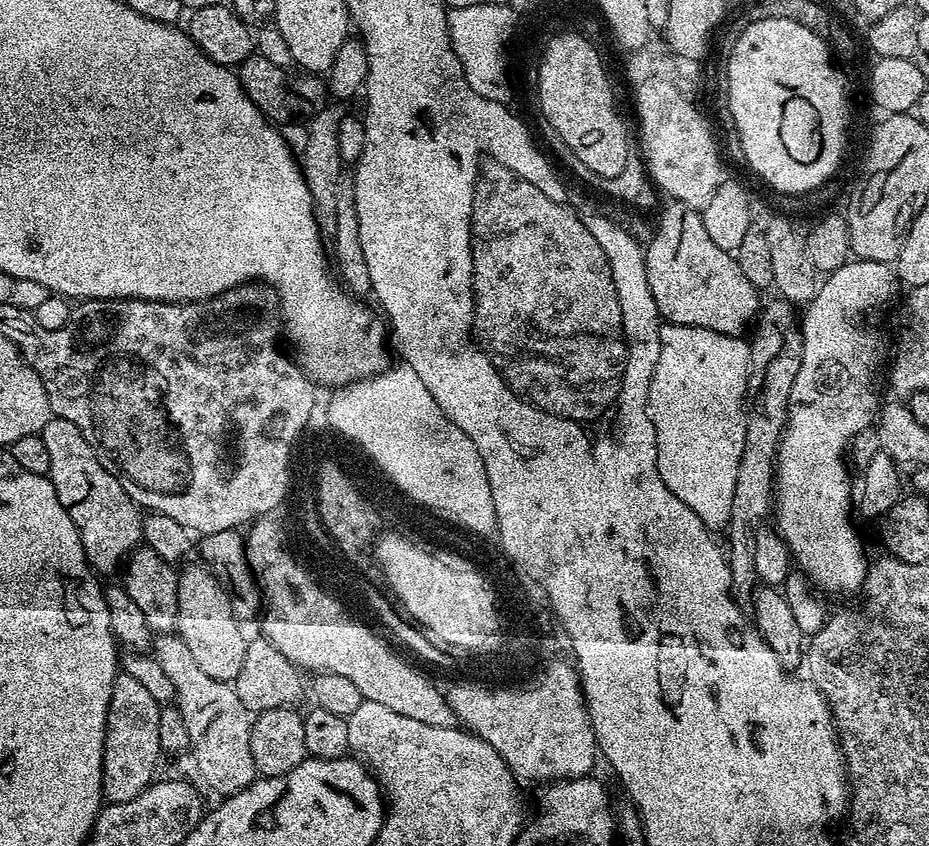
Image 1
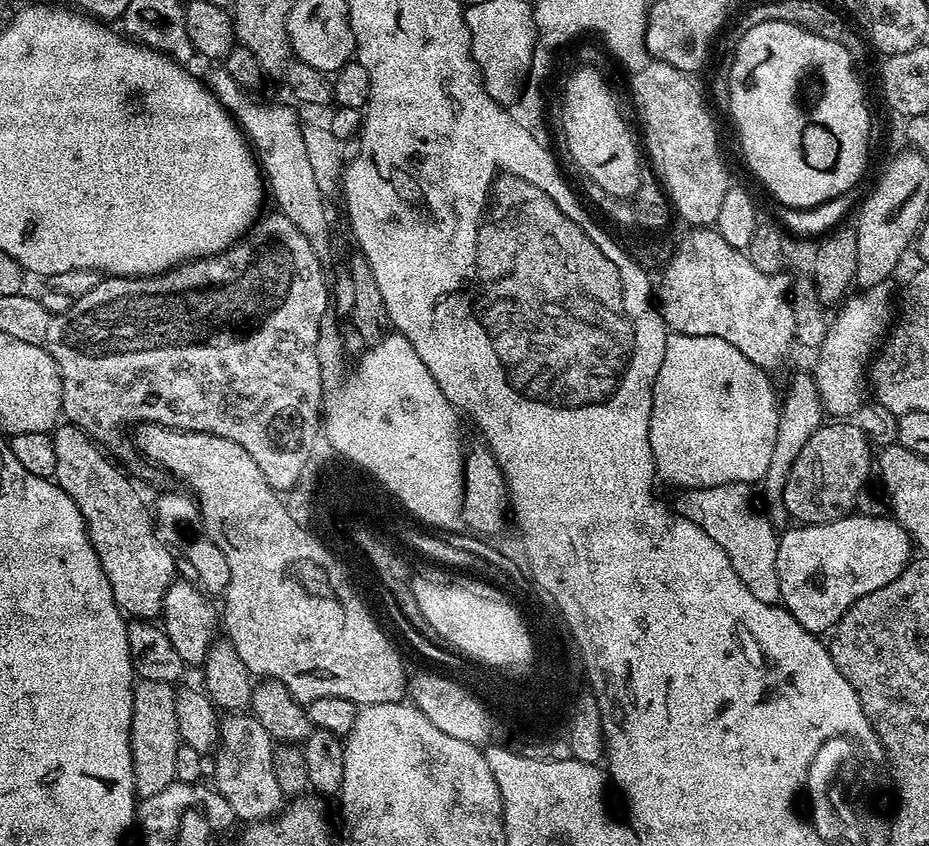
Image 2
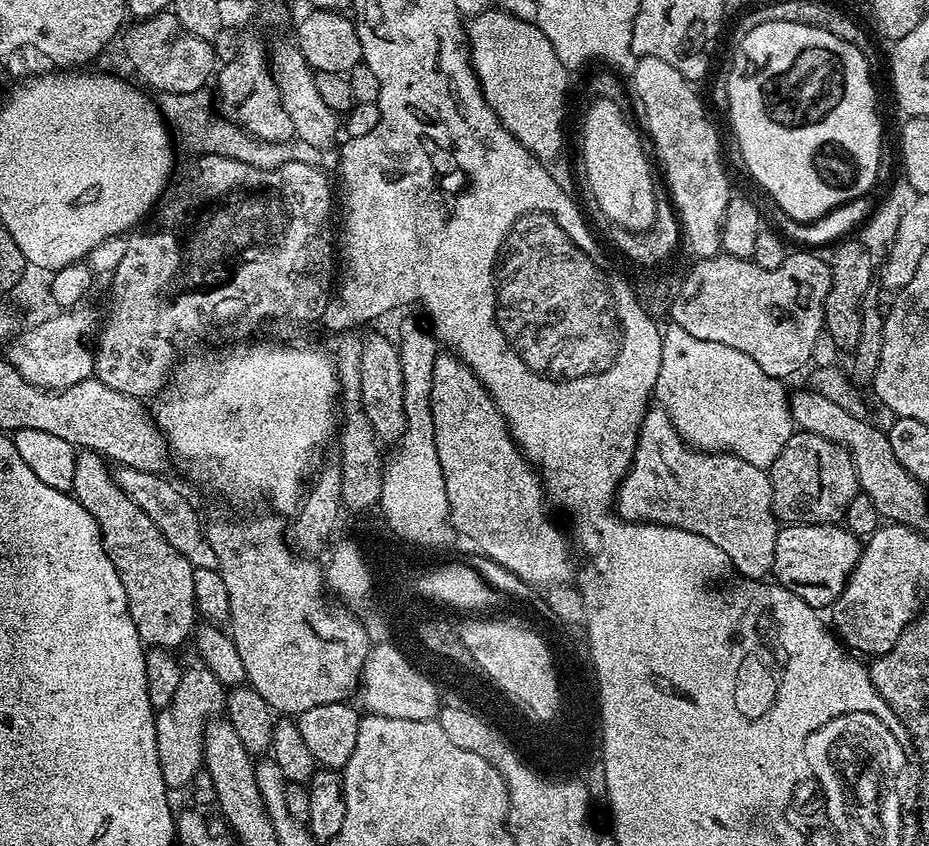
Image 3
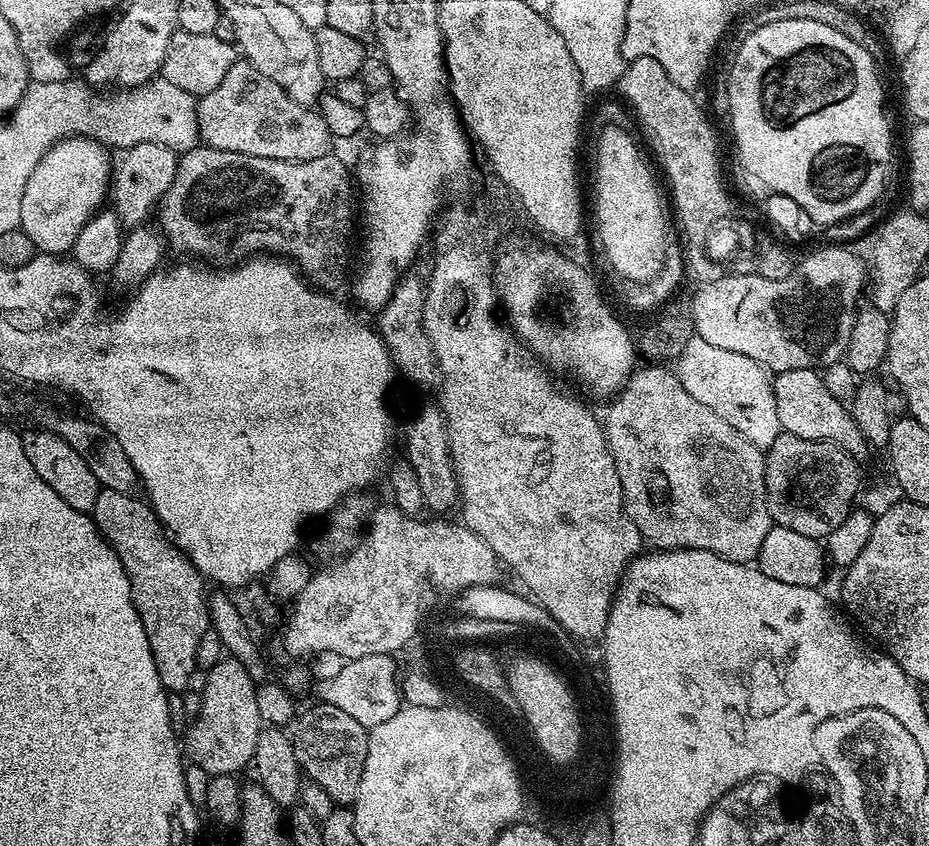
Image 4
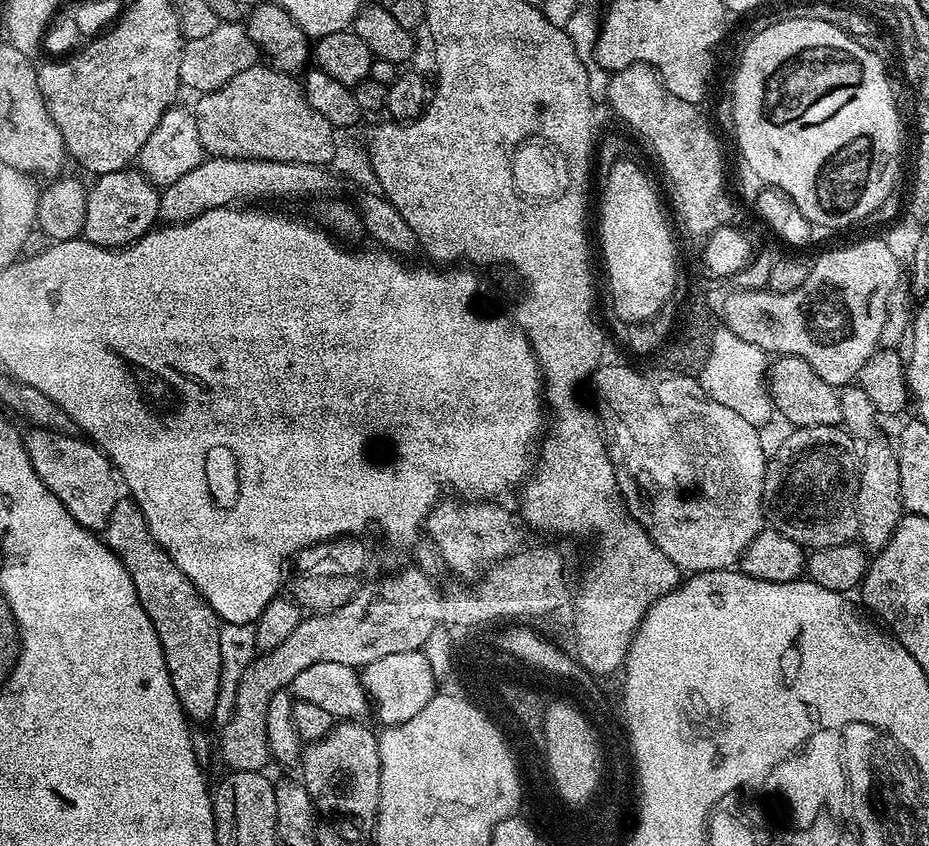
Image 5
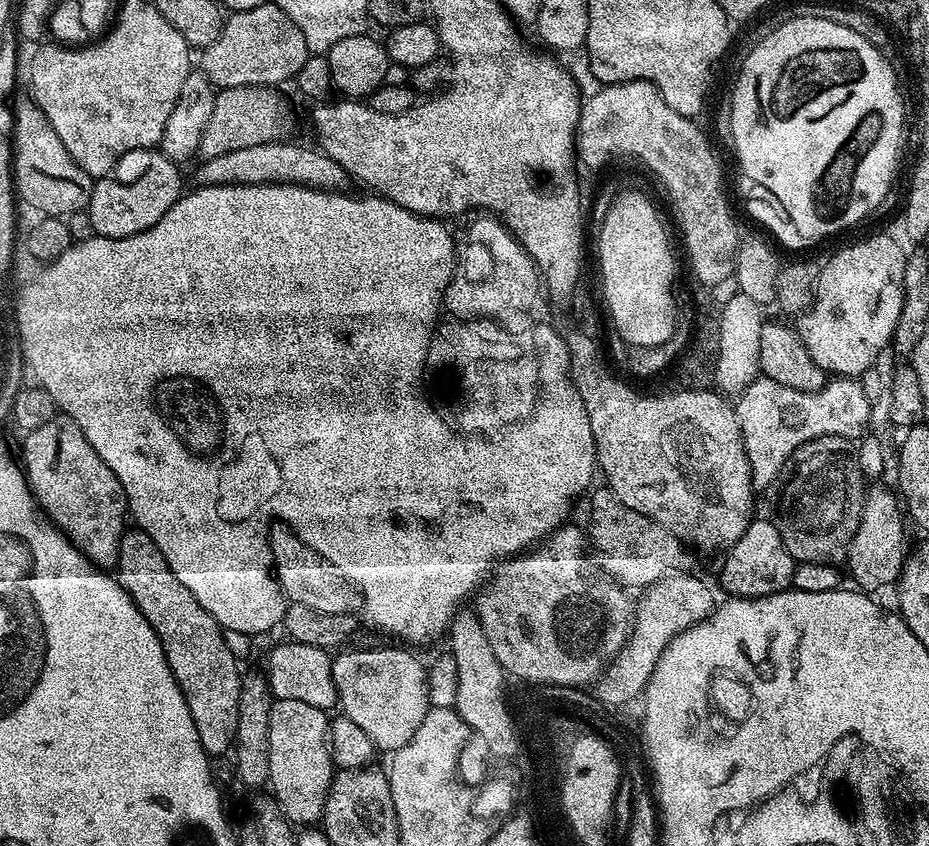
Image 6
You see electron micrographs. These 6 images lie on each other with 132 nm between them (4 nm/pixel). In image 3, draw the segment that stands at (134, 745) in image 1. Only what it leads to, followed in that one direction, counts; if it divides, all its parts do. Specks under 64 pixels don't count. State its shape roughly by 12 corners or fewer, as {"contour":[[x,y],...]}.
{"contour":[[188,668],[156,714],[170,790],[204,768],[204,725],[226,708],[209,668]]}

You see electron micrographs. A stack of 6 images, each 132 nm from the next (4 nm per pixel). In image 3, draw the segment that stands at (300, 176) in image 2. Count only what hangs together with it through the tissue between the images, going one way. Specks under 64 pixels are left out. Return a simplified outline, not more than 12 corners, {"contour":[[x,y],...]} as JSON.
{"contour":[[208,90],[159,93],[169,129],[192,154],[259,168],[321,163],[293,138],[259,140],[214,111]]}

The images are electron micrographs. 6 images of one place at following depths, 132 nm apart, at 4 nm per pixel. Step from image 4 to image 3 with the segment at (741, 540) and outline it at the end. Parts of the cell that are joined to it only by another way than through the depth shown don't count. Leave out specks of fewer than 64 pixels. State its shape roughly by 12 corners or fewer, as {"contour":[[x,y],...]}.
{"contour":[[649,407],[614,511],[690,530],[764,580],[771,475]]}

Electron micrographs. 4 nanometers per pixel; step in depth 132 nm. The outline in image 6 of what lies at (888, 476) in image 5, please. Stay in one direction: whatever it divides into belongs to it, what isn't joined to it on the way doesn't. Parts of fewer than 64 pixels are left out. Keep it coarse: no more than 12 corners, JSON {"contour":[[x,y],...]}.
{"contour":[[869,487],[846,565],[857,589],[893,585],[906,559],[891,488]]}

